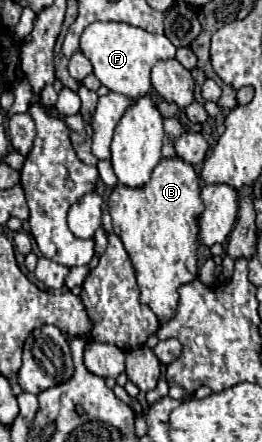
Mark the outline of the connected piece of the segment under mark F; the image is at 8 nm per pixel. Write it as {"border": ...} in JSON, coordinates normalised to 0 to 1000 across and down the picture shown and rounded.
{"border":[[[389,48],[351,52],[321,66],[305,111],[351,138],[359,170],[389,192],[405,192],[435,210],[466,210],[504,224],[565,215],[580,206],[573,156],[603,138],[664,133],[672,124],[672,106],[626,79],[588,79],[489,52],[389,52]]]}

